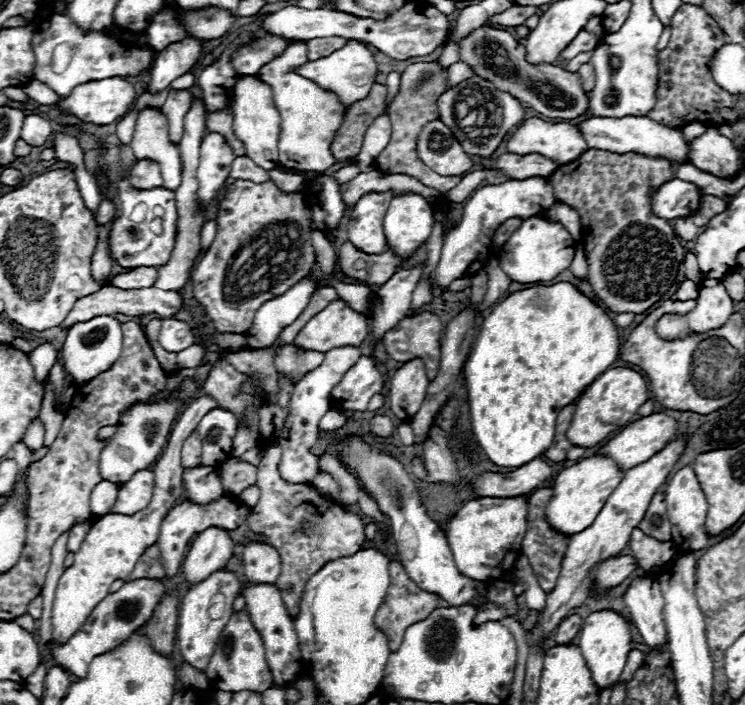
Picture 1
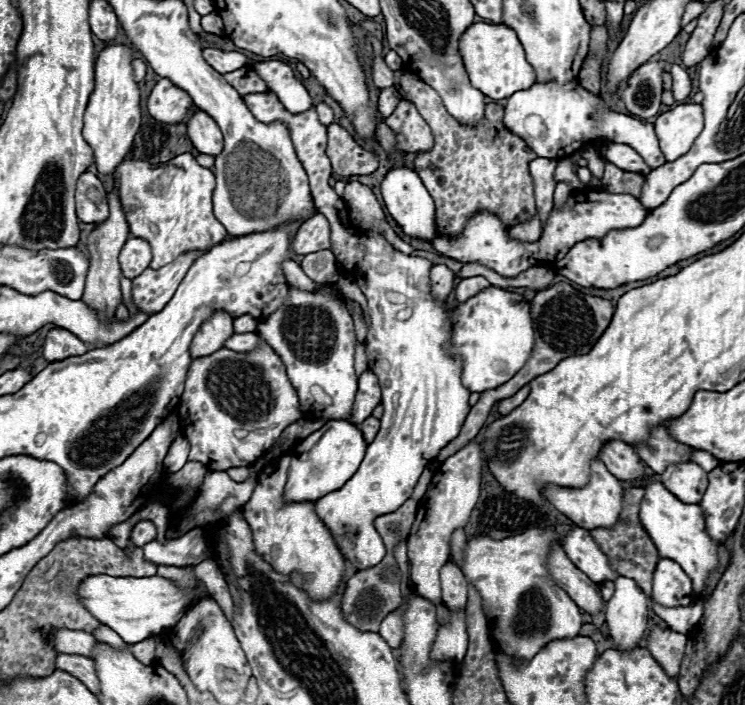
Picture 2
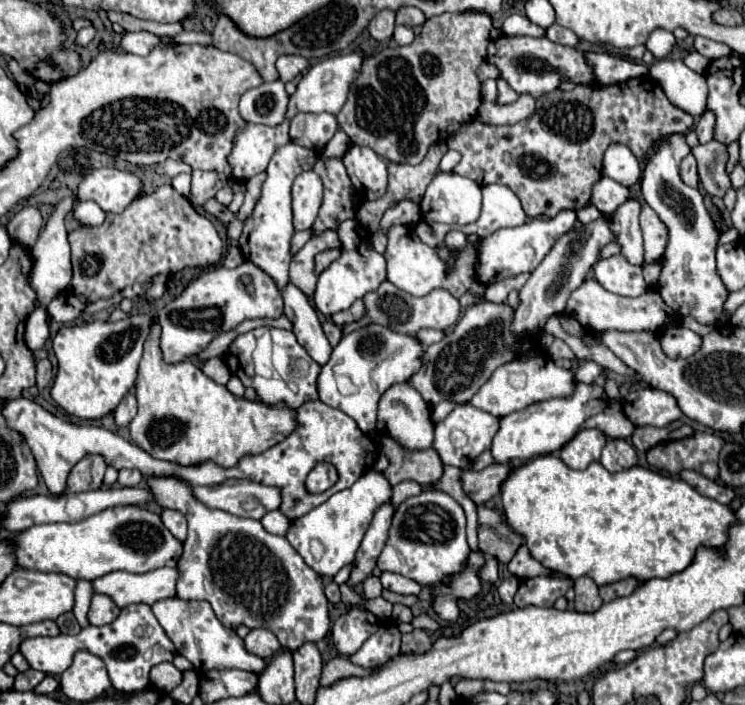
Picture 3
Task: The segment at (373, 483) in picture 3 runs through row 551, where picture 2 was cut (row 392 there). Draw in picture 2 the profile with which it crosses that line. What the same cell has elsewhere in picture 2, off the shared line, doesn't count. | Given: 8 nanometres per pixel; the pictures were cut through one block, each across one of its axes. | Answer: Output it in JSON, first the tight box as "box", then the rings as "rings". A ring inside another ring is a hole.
{"box":[256,288,358,420],"rings":[[[290,288],[284,304],[256,328],[258,336],[282,358],[286,374],[296,388],[300,408],[308,418],[326,420],[348,420],[352,414],[354,398],[358,392],[358,378],[354,372],[354,324],[346,310],[344,300],[332,300],[322,294],[302,292]],[[318,386],[330,398],[330,406],[322,408],[314,396],[312,388]]]}

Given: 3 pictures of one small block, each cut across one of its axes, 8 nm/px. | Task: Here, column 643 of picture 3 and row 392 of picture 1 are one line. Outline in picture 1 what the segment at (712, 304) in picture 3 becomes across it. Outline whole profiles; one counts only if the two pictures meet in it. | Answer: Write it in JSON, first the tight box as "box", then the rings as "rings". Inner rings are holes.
{"box":[100,380,198,484],"rings":[[[184,380],[166,400],[160,402],[148,402],[148,404],[134,404],[134,408],[122,416],[118,422],[118,432],[110,438],[110,444],[104,448],[100,456],[100,474],[104,480],[114,484],[126,484],[138,470],[146,470],[152,462],[156,462],[158,454],[162,452],[164,444],[168,442],[170,426],[176,416],[178,406],[186,398],[194,398],[198,392],[198,386],[194,380]]]}

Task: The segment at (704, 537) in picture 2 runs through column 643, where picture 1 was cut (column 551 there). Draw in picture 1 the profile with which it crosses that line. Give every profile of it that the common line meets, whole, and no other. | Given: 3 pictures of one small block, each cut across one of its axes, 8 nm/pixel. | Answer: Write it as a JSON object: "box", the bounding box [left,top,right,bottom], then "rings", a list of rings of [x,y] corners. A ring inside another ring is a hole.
{"box":[546,454,624,534],"rings":[[[600,454],[584,458],[582,462],[562,470],[556,476],[554,496],[550,500],[550,506],[546,508],[548,522],[558,532],[564,532],[564,534],[582,532],[582,528],[588,528],[594,522],[598,512],[606,504],[608,496],[620,486],[622,478],[624,478],[624,472],[618,468],[618,464],[610,456],[600,456]]]}

